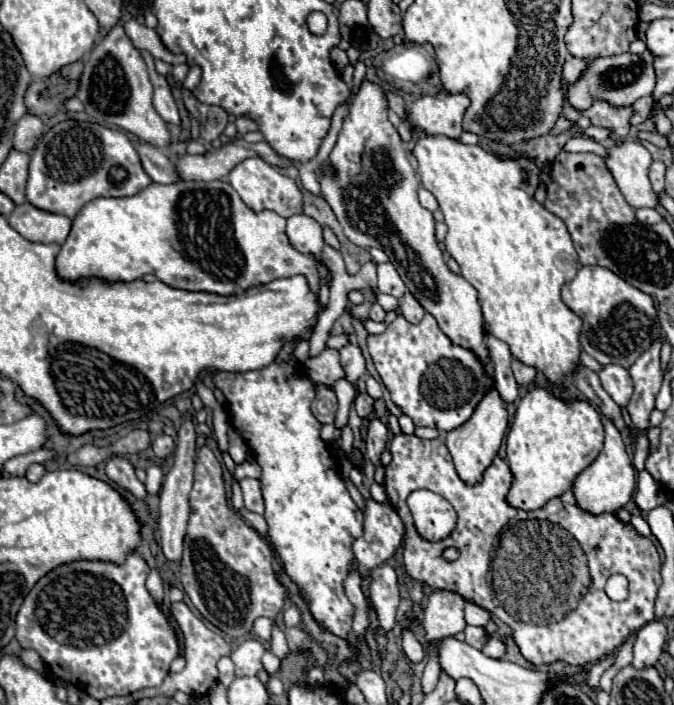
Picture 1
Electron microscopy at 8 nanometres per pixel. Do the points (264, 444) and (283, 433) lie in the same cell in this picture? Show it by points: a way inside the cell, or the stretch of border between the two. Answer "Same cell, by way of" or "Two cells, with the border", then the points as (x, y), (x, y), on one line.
Same cell, by way of (271, 433)

